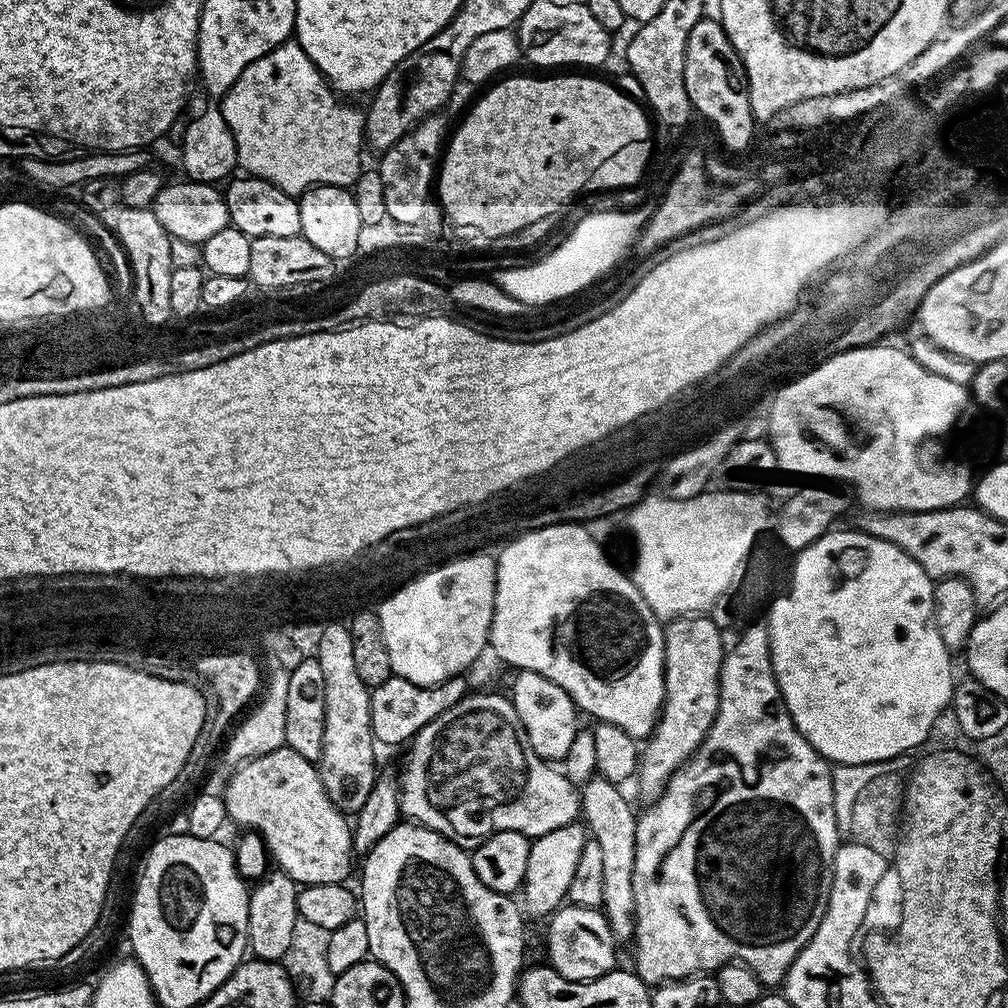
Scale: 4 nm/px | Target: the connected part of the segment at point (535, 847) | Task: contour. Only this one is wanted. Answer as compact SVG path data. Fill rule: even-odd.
M579 823L550 830L550 834L542 834L531 841L530 858L526 861L526 874L522 885L522 908L529 917L551 917L552 913L565 903L570 882L574 879L574 869L578 867L578 858L582 858L585 843L586 832Z

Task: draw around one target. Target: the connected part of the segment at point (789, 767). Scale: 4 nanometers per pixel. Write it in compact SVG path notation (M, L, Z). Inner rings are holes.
M752 623L740 636L736 646L725 655L720 672L718 714L700 744L700 749L681 766L656 800L636 818L636 857L634 858L634 902L636 903L636 965L634 971L645 984L659 986L669 980L687 980L690 976L712 974L724 964L739 962L757 976L761 984L779 985L790 970L794 958L814 938L828 909L828 899L834 879L834 868L824 860L835 861L842 843L842 833L836 827L832 768L823 754L814 750L792 721L784 701L778 678L774 674L772 650L769 646L767 623Z

